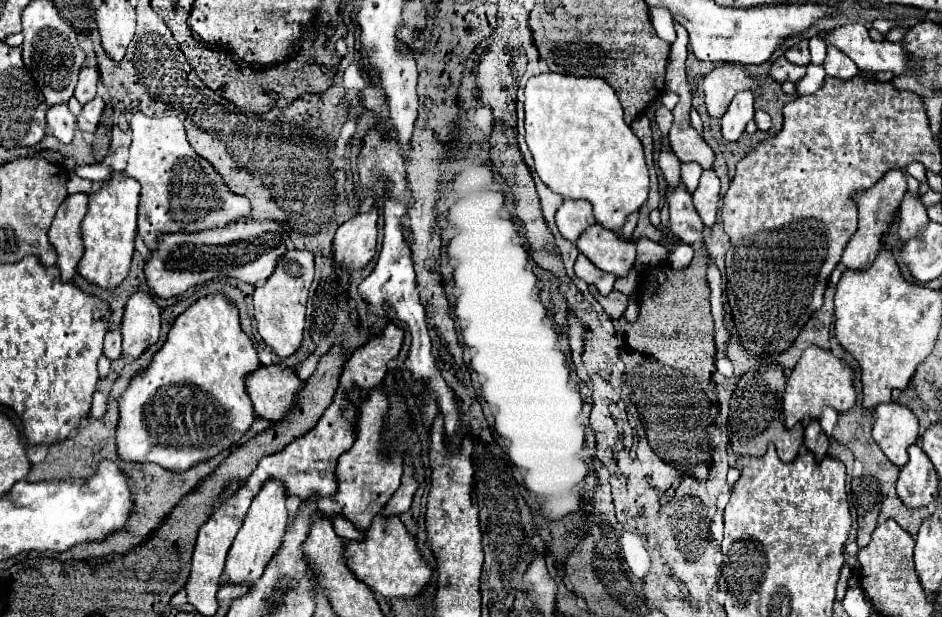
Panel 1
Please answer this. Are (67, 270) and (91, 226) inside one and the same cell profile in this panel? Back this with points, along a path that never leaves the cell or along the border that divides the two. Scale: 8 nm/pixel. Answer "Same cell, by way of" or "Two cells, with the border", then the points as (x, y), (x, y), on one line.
Two cells, with the border (77, 272), (81, 255), (84, 253), (80, 224), (88, 211), (89, 195)

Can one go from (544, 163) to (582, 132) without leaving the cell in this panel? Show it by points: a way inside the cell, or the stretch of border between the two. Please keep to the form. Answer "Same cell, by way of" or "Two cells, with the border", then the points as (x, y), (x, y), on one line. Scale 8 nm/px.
Same cell, by way of (561, 142)

